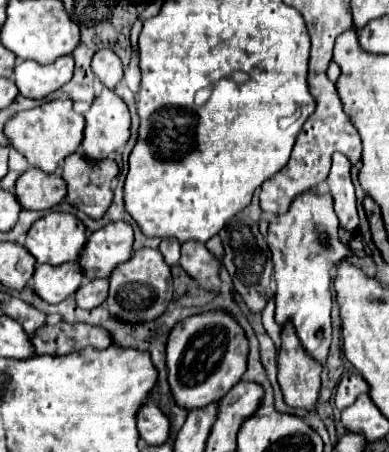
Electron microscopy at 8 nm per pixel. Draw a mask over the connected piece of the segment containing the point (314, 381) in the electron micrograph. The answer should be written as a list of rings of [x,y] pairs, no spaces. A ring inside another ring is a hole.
[[[282,326],[282,346],[278,350],[278,382],[288,406],[312,410],[320,390],[322,366],[304,350],[294,326]]]

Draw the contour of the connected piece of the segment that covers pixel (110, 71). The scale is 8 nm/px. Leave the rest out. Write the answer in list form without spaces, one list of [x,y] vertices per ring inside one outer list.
[[[98,50],[92,58],[92,72],[106,88],[114,90],[122,80],[122,60],[112,50]]]

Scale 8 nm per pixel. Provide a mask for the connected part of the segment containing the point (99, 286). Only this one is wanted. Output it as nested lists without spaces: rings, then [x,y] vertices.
[[[96,278],[96,280],[86,280],[84,286],[76,292],[76,302],[80,308],[92,310],[100,306],[108,298],[108,278]]]

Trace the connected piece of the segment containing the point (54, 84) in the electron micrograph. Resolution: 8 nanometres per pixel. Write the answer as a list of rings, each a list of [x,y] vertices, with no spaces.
[[[62,56],[52,64],[38,64],[32,60],[22,60],[14,68],[14,82],[22,96],[26,98],[46,98],[54,90],[70,82],[74,74],[74,58]]]

